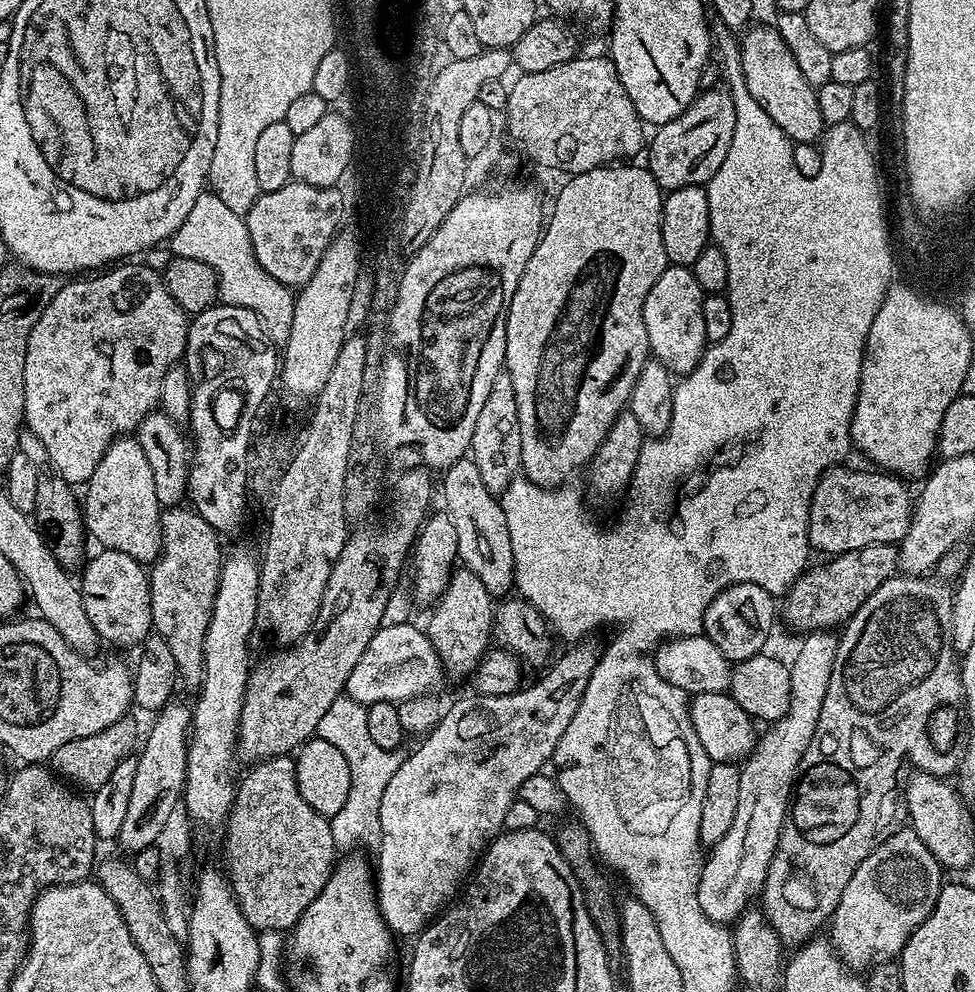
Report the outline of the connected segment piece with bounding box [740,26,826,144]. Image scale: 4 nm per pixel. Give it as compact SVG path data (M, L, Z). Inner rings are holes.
M749 27L740 40L740 61L742 74L746 82L746 90L774 118L776 125L795 143L816 144L825 135L826 125L822 118L822 110L818 110L816 89L812 88L806 78L802 78L802 70L798 70L798 62L794 62L794 54L786 42L777 34L775 27Z

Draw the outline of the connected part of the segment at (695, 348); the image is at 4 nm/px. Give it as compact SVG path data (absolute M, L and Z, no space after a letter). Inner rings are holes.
M670 266L650 286L644 303L644 321L649 353L673 374L687 374L698 366L708 344L706 321L702 319L702 302L706 293L698 286L691 267Z

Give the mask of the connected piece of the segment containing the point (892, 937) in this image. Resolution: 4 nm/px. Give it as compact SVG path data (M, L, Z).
M895 832L881 840L860 863L832 915L830 943L845 968L868 970L874 964L896 960L910 934L926 922L934 902L938 902L942 887L940 863L915 832Z

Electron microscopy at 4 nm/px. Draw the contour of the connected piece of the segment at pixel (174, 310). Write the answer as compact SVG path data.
M124 262L119 266L109 267L107 270L93 275L96 276L93 280L72 278L67 282L61 283L58 294L54 294L50 306L46 306L46 310L42 310L42 318L38 318L38 322L30 334L30 342L26 346L26 406L24 407L24 423L28 430L38 436L39 441L46 448L49 454L51 471L63 478L67 484L73 486L87 484L90 474L94 474L94 466L98 466L102 454L106 454L108 447L115 440L119 440L121 436L135 433L142 421L151 412L157 411L164 377L171 368L179 365L184 358L190 323L189 313L184 312L182 306L178 306L178 302L174 302L174 298L170 298L170 292L166 290L163 275L159 271L155 272L154 269L147 268L144 264L136 263L140 262Z

